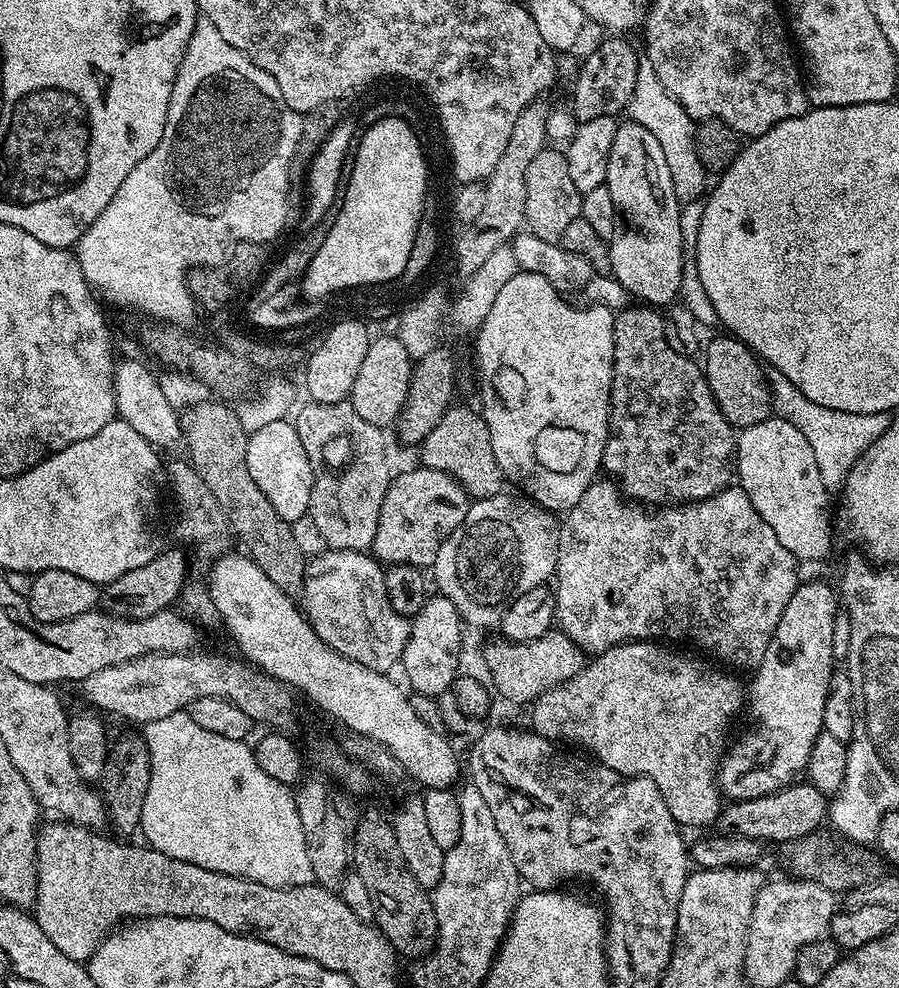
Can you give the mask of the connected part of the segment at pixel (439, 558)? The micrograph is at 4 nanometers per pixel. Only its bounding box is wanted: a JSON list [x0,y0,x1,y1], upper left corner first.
[431,495,558,629]

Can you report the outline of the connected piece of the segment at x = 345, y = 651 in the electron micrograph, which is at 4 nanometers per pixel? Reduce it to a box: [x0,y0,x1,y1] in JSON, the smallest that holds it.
[302,550,409,673]

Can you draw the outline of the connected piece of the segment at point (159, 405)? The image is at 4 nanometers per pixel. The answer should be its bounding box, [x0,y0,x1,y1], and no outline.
[114,359,185,454]

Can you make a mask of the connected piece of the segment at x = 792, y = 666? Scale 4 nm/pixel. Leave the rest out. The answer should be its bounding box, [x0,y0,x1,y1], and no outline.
[718,580,838,801]

